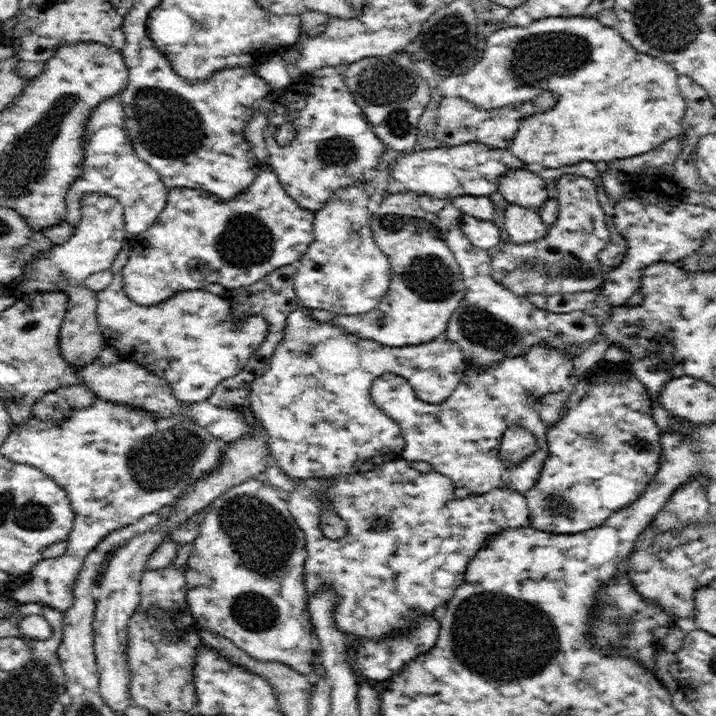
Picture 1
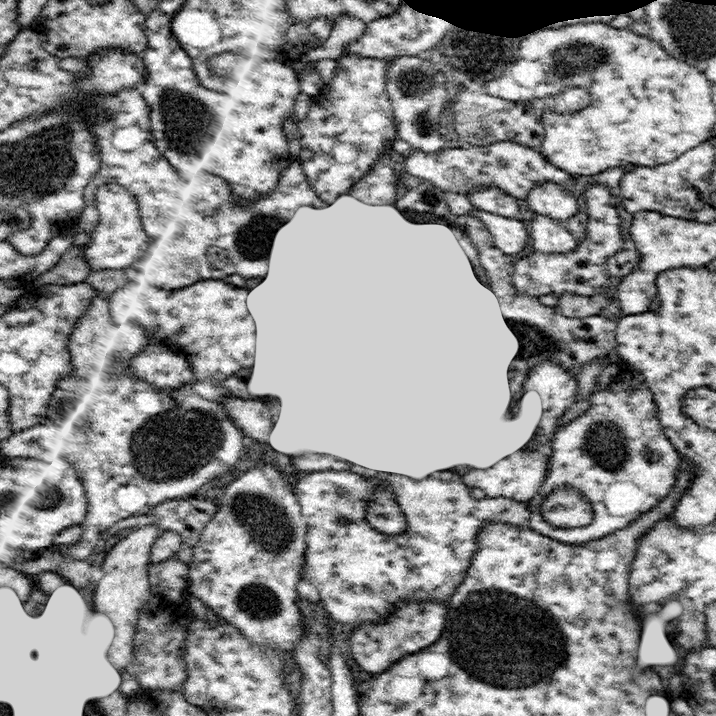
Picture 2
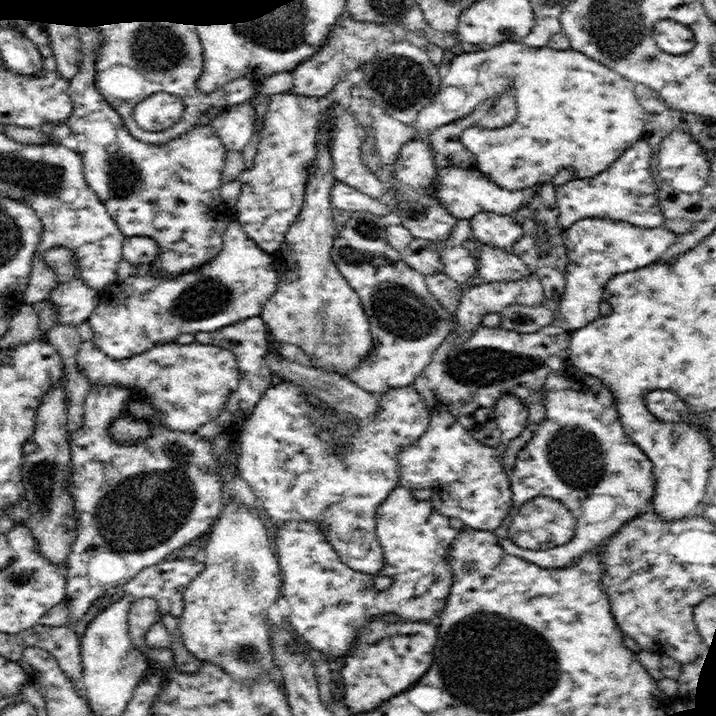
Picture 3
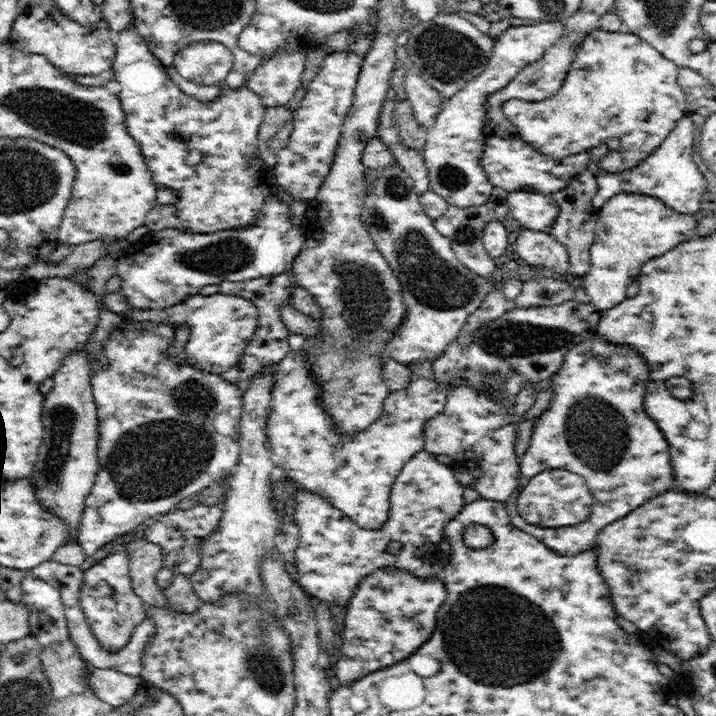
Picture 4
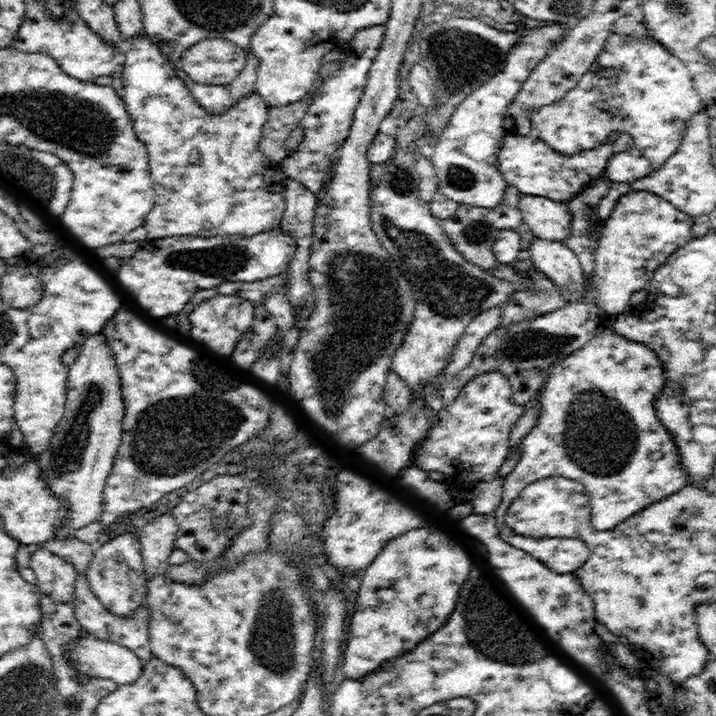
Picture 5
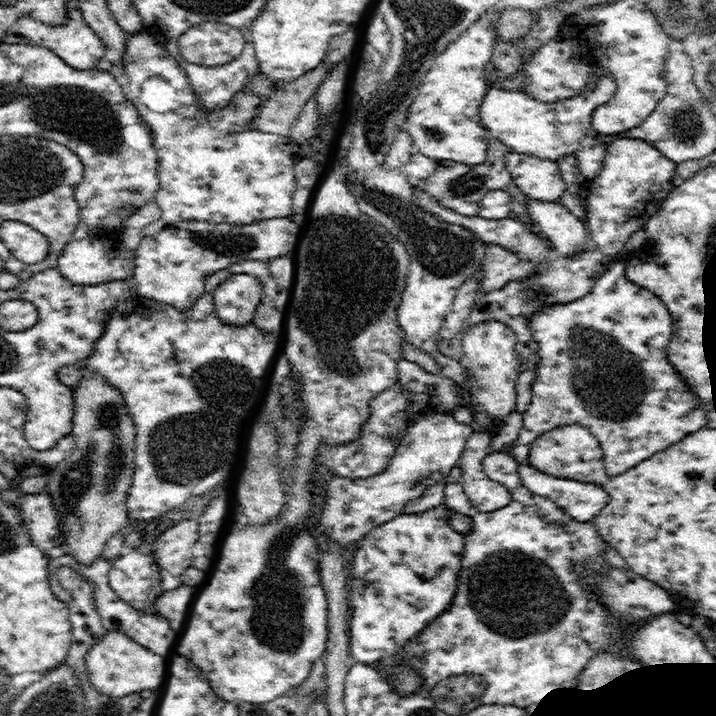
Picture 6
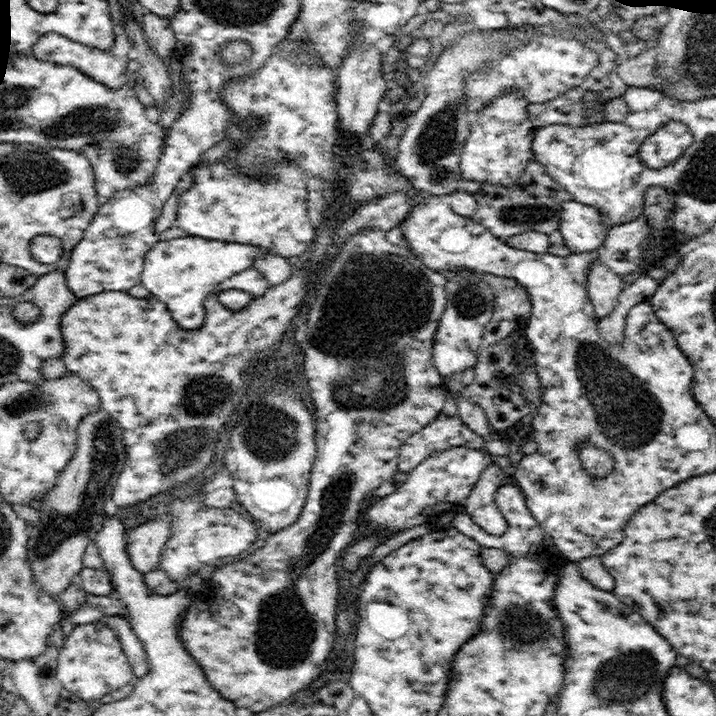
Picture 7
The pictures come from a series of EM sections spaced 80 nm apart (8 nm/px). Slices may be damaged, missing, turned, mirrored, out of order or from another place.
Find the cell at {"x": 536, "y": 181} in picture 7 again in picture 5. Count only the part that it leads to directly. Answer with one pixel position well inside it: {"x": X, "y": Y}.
{"x": 473, "y": 229}

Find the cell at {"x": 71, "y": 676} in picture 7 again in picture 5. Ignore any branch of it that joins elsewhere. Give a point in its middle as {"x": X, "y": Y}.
{"x": 93, "y": 658}

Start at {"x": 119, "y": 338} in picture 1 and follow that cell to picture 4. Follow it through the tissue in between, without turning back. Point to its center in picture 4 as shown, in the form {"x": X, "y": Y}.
{"x": 221, "y": 326}

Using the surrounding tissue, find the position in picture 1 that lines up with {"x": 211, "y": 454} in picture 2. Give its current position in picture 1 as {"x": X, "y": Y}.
{"x": 199, "y": 465}

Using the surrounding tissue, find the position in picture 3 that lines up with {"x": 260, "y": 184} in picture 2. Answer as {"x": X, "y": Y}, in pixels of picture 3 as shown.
{"x": 200, "y": 240}

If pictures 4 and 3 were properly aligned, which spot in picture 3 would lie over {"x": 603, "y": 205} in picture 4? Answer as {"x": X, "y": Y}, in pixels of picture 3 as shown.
{"x": 568, "y": 226}

